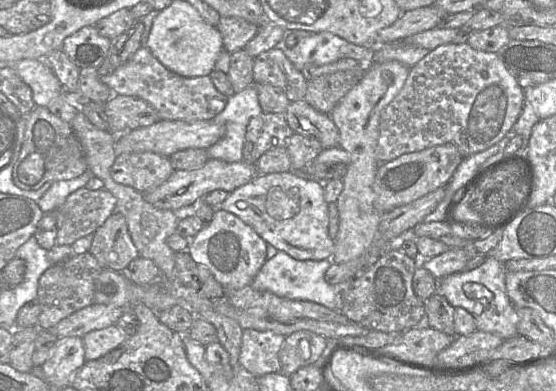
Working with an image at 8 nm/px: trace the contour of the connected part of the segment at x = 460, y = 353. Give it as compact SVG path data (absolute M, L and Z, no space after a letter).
M476 330L470 335L455 336L453 342L437 355L437 364L422 364L436 372L468 368L474 362L487 359L502 343L500 337Z

